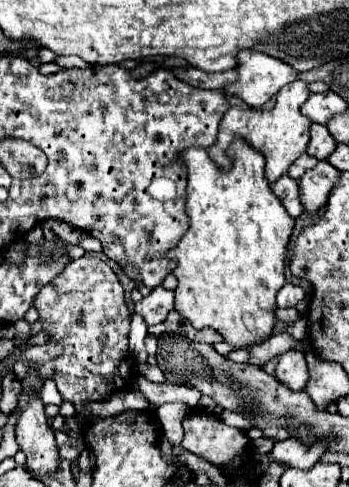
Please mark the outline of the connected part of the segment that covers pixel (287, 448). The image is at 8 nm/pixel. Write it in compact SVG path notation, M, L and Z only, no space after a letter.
M289 438L285 442L277 442L269 456L277 464L307 471L321 458L323 452L325 452L325 442L321 442L321 446L301 446L301 442Z

